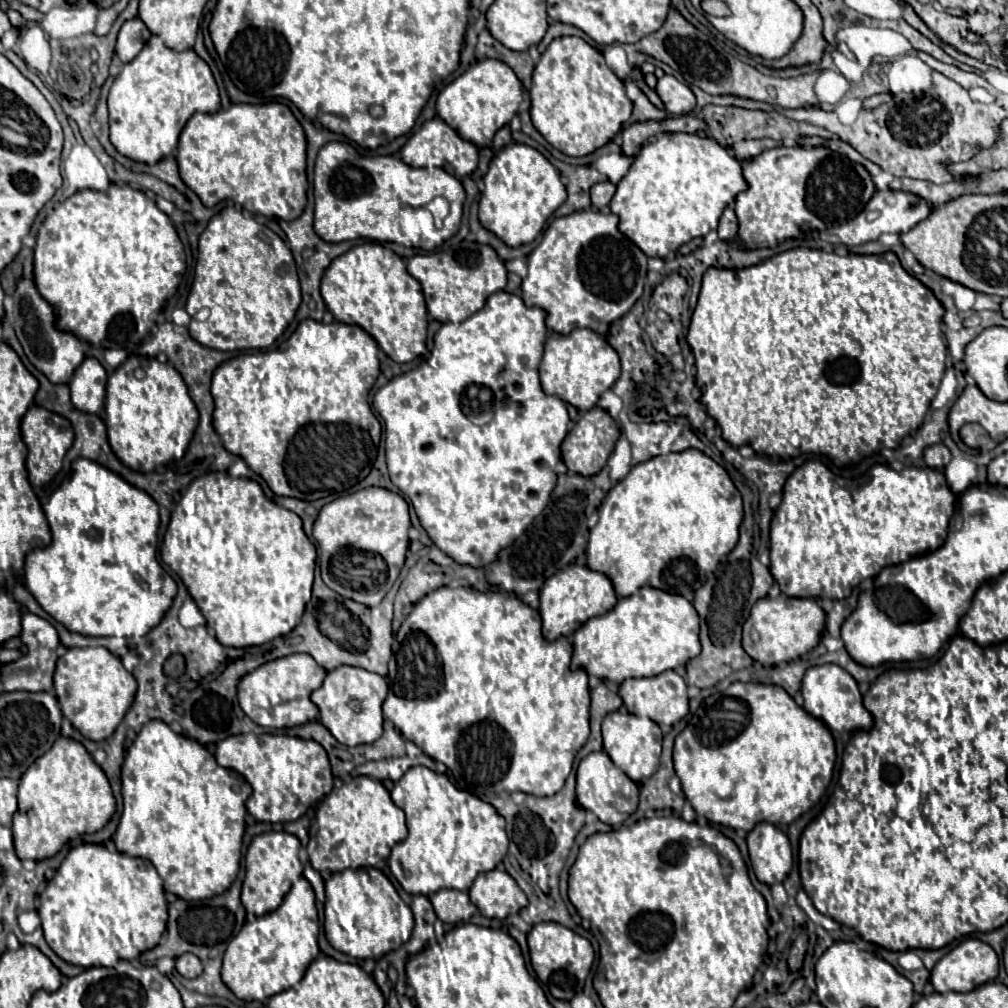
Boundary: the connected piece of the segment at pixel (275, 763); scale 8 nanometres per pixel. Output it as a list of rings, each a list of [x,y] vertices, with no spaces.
[[[240,734],[222,740],[214,756],[220,766],[236,770],[248,780],[252,794],[246,808],[258,822],[294,822],[304,816],[314,802],[330,794],[334,786],[326,750],[314,740],[274,734]]]

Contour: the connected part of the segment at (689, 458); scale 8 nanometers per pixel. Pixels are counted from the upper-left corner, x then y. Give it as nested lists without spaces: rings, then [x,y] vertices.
[[[684,450],[684,452],[678,452],[678,454],[668,454],[668,456],[656,456],[648,462],[642,462],[638,466],[634,466],[630,470],[630,474],[620,480],[604,498],[602,502],[602,508],[598,512],[598,524],[590,530],[590,538],[588,538],[588,548],[586,548],[586,558],[588,558],[588,550],[590,550],[590,558],[586,562],[586,566],[590,570],[596,570],[596,572],[602,572],[610,578],[618,598],[626,598],[630,594],[634,594],[636,590],[640,590],[642,586],[654,586],[658,590],[664,590],[664,592],[670,592],[670,594],[680,594],[688,600],[694,598],[696,590],[700,590],[700,586],[706,584],[706,578],[708,574],[718,566],[720,558],[726,556],[738,542],[738,526],[742,522],[742,498],[738,494],[738,490],[734,488],[728,472],[718,466],[712,458],[704,456],[700,450]]]

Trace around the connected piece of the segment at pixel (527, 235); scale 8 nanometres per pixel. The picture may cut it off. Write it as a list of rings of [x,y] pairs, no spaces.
[[[512,142],[490,162],[490,168],[484,176],[484,192],[480,196],[478,218],[480,218],[480,224],[486,230],[492,230],[492,234],[496,234],[506,246],[516,248],[522,244],[530,244],[542,232],[548,218],[564,202],[564,198],[566,198],[566,188],[560,182],[558,170],[538,150],[534,150],[526,144]]]

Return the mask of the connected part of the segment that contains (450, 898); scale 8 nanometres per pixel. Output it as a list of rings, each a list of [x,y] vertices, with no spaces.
[[[438,890],[430,896],[436,916],[446,924],[460,924],[472,918],[476,906],[470,902],[466,892],[460,890]]]

